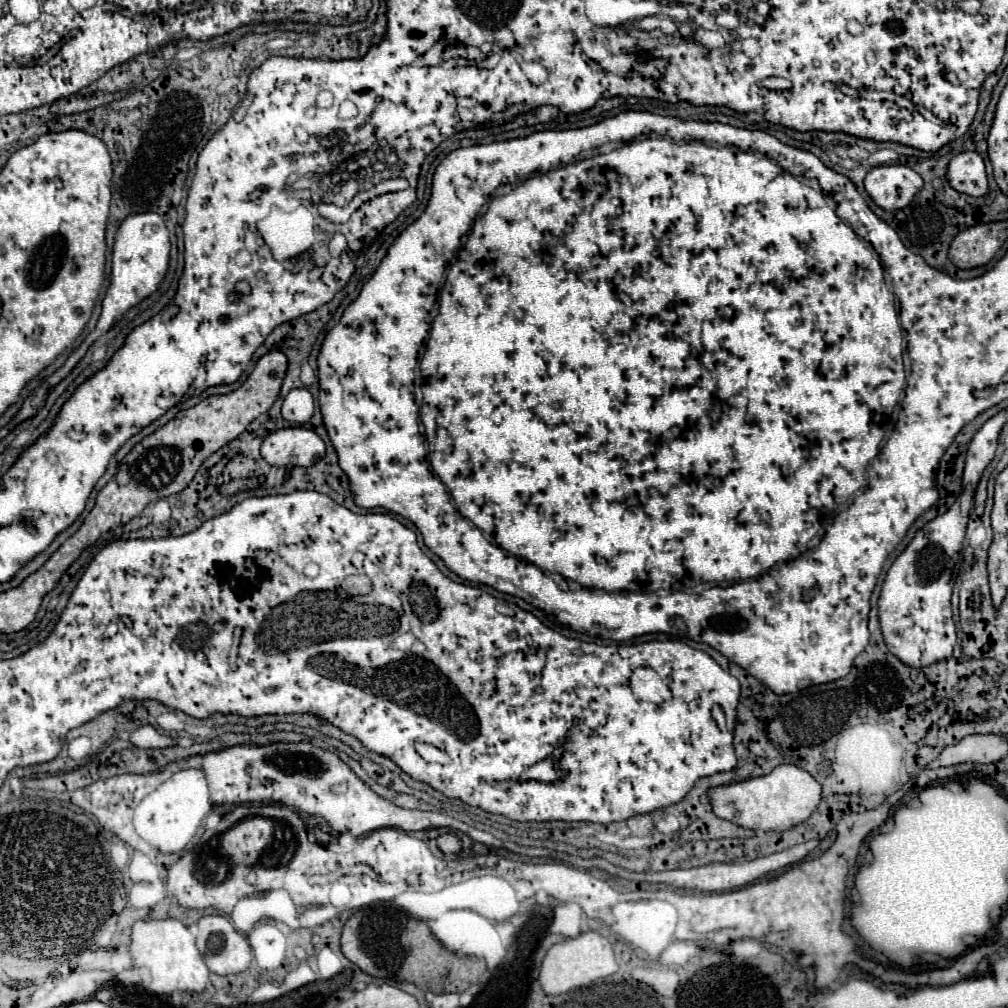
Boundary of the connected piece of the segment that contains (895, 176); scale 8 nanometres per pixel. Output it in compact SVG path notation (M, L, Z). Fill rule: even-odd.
M902 164L876 166L866 178L868 196L884 210L906 208L922 188L922 178L912 168Z

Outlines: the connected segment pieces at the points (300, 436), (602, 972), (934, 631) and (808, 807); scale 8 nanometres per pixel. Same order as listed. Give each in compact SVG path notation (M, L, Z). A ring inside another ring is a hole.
M308 428L276 430L262 442L262 458L272 466L312 466L326 454L324 440Z
M586 932L586 934L580 934L578 938L562 940L548 950L544 964L542 964L542 972L540 972L540 984L548 996L560 996L560 994L584 988L616 972L618 972L618 964L616 964L614 950L608 938L596 932Z
M956 502L946 514L936 516L918 530L914 540L890 566L880 598L878 618L888 650L910 668L924 668L948 660L956 646L956 626L952 620L950 596L956 562L962 554L966 518Z
M780 764L766 776L750 778L738 784L718 786L708 790L708 794L716 816L750 830L762 828L764 832L784 832L810 818L810 814L820 804L822 786L806 770L794 764Z

